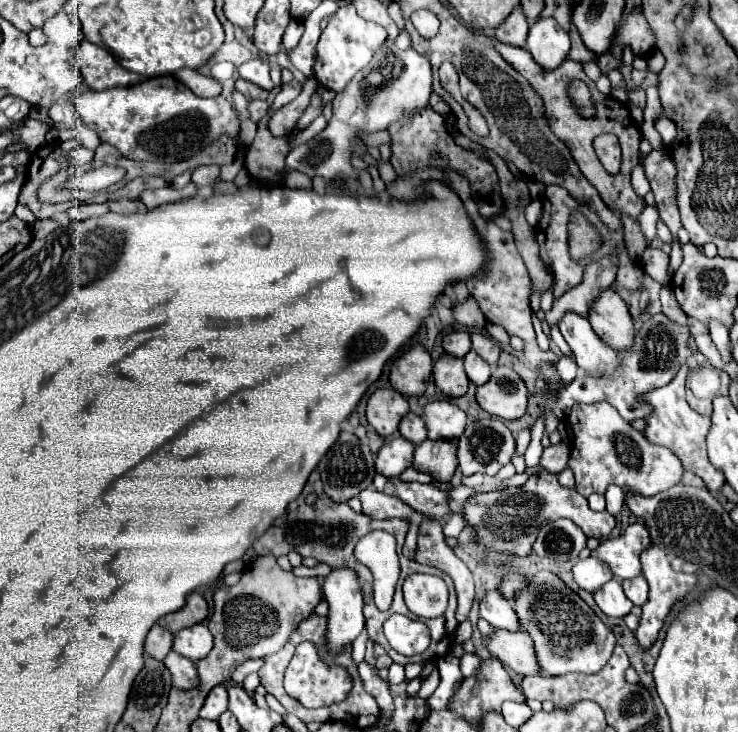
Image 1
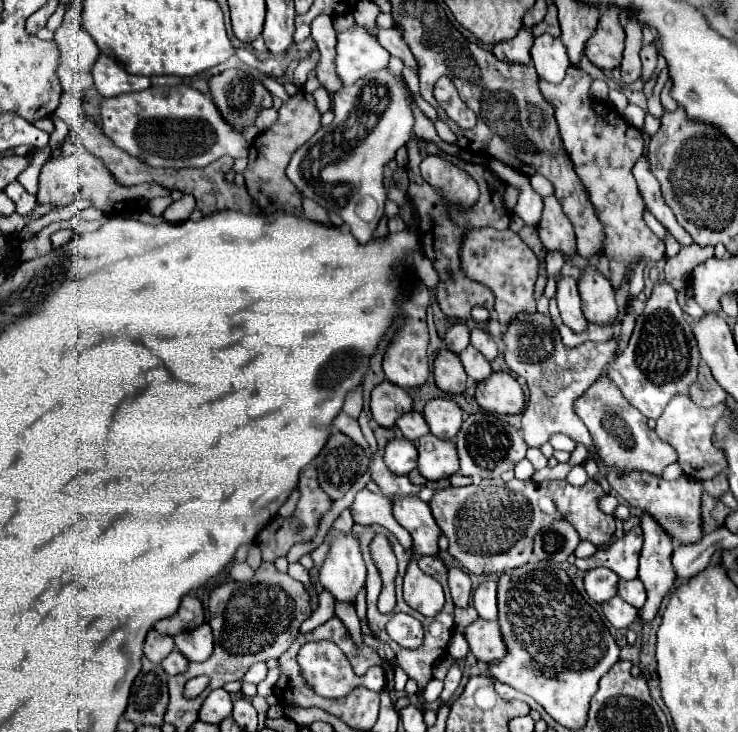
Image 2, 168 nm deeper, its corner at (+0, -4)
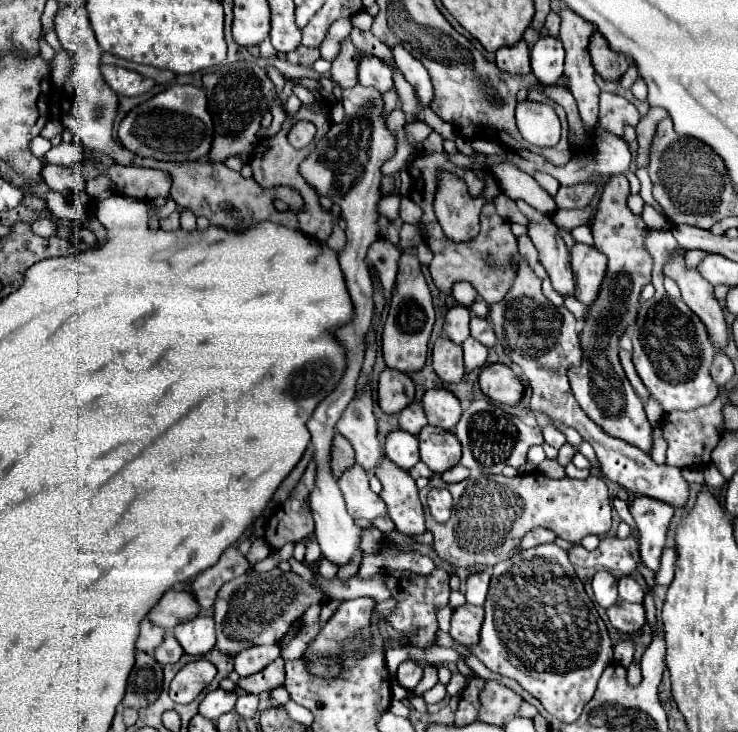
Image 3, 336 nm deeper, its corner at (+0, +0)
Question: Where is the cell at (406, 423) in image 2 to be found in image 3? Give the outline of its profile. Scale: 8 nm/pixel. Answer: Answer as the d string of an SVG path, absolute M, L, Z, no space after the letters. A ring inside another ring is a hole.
M416 402L410 404L410 406L406 406L406 408L398 414L398 418L400 418L400 428L406 430L406 432L410 432L410 434L414 434L414 436L428 424L422 406L416 404Z

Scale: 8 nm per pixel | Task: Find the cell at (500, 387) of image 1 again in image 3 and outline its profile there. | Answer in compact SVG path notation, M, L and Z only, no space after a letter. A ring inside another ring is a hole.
M490 364L480 372L480 390L494 402L516 406L522 398L524 386L520 378L506 364Z

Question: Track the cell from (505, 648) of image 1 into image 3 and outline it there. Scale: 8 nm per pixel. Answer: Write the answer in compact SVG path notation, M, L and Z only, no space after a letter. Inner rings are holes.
M472 604L458 606L452 614L450 636L466 648L476 646L480 642L482 622L484 622L484 608L472 606Z

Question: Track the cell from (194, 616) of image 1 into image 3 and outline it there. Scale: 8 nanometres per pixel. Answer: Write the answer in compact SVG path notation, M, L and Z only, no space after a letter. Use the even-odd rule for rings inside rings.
M168 590L156 608L148 614L148 620L160 628L172 628L182 620L194 620L200 612L200 604L188 590Z

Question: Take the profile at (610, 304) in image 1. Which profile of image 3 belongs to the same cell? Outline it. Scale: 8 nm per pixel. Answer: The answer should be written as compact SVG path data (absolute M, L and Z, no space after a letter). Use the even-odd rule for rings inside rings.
M572 246L572 272L576 282L576 300L582 304L594 304L600 294L600 286L606 276L606 256L592 246Z

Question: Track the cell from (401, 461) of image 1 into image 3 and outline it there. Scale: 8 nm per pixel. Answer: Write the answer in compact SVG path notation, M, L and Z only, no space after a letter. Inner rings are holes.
M394 430L386 436L386 458L392 460L396 466L402 470L410 470L418 460L418 438L404 432L404 430Z

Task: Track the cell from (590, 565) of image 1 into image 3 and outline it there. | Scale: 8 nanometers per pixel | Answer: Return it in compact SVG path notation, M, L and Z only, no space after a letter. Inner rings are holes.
M600 570L600 572L594 574L594 578L592 578L592 590L594 590L596 602L602 608L610 608L618 600L616 578L608 570Z

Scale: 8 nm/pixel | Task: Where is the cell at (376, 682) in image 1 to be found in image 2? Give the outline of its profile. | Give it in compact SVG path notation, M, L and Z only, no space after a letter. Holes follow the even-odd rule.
M334 604L334 614L346 624L346 628L348 628L350 634L352 634L352 640L354 640L356 644L362 644L360 620L358 620L358 616L356 616L354 606L348 606L348 604Z

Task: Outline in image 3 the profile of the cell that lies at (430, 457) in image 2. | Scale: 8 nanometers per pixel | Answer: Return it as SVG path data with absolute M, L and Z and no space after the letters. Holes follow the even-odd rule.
M426 426L418 434L420 440L420 460L436 474L454 468L460 462L462 450L456 436L448 430L436 430L436 426Z

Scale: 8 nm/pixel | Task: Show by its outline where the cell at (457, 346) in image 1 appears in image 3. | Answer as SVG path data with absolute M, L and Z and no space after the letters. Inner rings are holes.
M454 306L448 310L446 320L444 320L444 334L448 340L454 344L462 344L470 336L470 310Z

